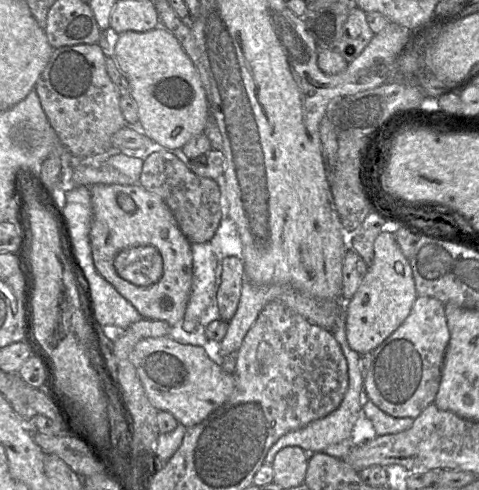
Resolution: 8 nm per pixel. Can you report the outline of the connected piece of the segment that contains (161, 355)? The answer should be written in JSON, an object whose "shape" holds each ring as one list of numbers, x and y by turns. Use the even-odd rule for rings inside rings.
{"shape":[[170,336,147,338,134,347,130,361,135,366,150,403,171,413,178,424,191,428,206,419,232,395,233,374,223,370,201,346,181,344]]}

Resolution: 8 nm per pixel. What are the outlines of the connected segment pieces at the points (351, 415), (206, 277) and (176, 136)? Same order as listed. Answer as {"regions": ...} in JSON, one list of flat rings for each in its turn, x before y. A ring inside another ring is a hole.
{"regions":[[[344,305,343,310,341,310,341,314,337,316,337,321,334,324,332,334,338,342,347,362,348,386,342,402,337,409,327,416,315,420,305,427,289,432,279,438,267,452,264,459,265,465,272,465,276,454,285,447,296,446,300,447,306,452,321,453,324,452,328,447,336,445,350,436,352,428,362,408,365,393,363,390,363,372,358,365,359,353,353,351,347,342]],[[210,242,191,243,192,284,183,319,177,324,186,332,193,332,203,312,216,303,216,293,221,282,222,267,218,264]],[[159,24,147,32,122,32,115,46,117,65,130,85,130,95,136,101,140,130,152,141,168,150,181,148,196,135,204,133,209,118,206,91,199,72,178,39]]]}

